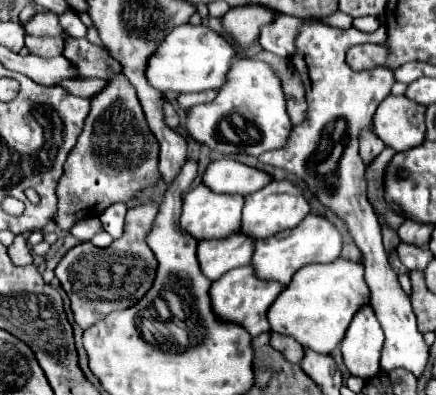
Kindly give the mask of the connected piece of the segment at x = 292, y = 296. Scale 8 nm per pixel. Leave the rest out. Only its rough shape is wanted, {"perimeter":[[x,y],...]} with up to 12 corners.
{"perimeter":[[338,258],[294,274],[274,332],[332,352],[370,302],[364,266]]}

